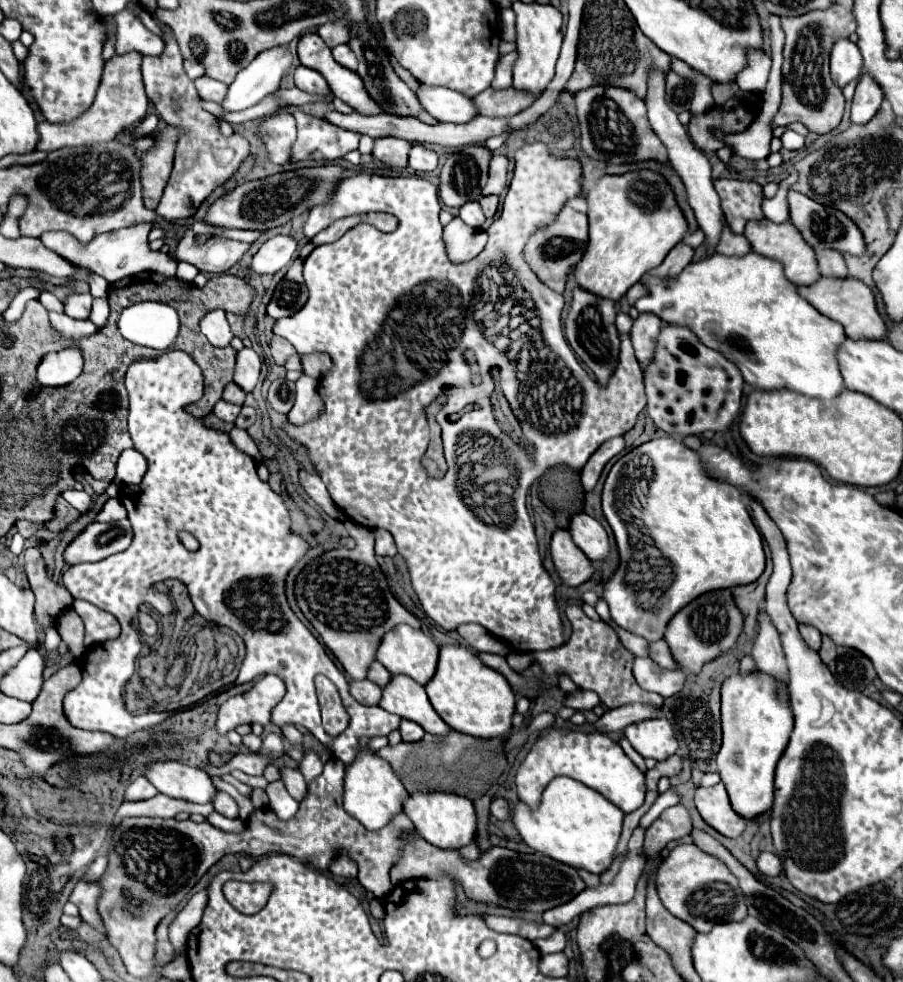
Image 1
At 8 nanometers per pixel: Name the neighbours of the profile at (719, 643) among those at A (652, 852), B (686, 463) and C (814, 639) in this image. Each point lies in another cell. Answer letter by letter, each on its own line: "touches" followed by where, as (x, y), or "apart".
A: apart
B: touches (689, 602)
C: apart

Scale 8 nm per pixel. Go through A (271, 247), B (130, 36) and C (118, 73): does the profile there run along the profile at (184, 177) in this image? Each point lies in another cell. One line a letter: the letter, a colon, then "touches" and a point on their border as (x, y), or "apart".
A: apart
B: touches (157, 54)
C: touches (143, 80)

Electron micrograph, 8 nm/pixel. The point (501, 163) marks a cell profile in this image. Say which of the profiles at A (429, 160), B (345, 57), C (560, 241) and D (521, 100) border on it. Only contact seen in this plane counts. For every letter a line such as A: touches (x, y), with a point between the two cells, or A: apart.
A: apart
B: apart
C: apart
D: apart

